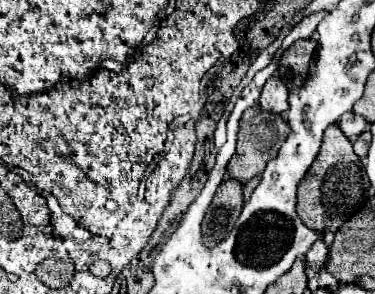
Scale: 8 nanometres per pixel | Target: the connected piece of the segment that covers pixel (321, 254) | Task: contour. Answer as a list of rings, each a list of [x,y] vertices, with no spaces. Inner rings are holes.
[[[318,238],[318,242],[306,254],[306,276],[308,278],[316,276],[326,266],[326,260],[328,260],[328,248],[324,240]]]

